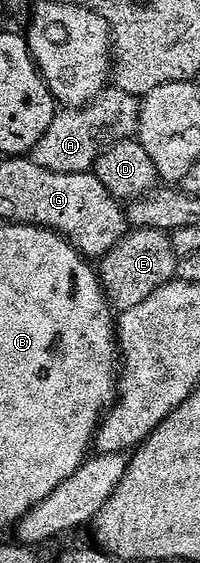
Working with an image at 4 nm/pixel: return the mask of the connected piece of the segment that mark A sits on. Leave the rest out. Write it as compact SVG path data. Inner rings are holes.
M107 87L96 99L80 109L63 108L55 112L48 131L36 143L32 160L40 167L57 173L89 173L98 156L108 147L131 140L137 134L141 111L139 98L117 87Z

